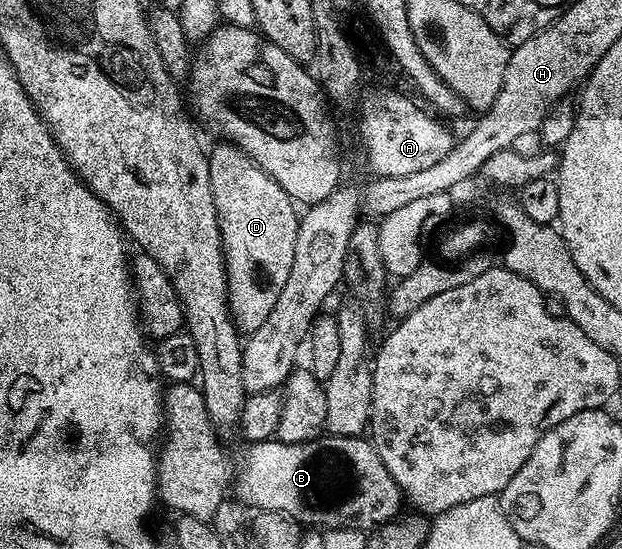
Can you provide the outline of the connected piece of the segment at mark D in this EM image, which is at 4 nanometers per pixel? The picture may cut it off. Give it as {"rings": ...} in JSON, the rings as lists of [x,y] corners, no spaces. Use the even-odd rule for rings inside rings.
{"rings":[[[231,143],[219,144],[207,154],[210,191],[214,195],[220,243],[224,247],[224,269],[228,272],[228,311],[237,330],[247,335],[266,323],[270,311],[274,311],[274,303],[278,303],[278,295],[282,295],[282,287],[286,287],[286,279],[290,279],[300,217],[292,196],[269,173],[262,171],[262,167],[255,165],[247,153]]]}

